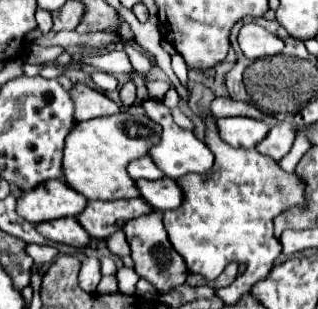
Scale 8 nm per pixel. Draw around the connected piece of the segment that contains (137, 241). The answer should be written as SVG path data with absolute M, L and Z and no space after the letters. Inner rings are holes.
M153 211L149 215L127 221L123 231L127 235L127 243L131 245L131 257L135 261L137 275L147 279L159 293L167 293L167 291L179 287L181 283L185 283L189 269L185 267L185 261L181 259L181 255L177 255L177 251L173 251L173 245L167 239L161 211Z

